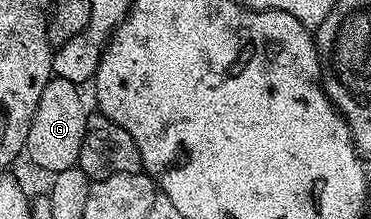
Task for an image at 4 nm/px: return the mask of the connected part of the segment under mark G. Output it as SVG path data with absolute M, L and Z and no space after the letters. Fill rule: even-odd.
M55 76L44 86L24 149L27 158L29 156L39 171L55 174L77 165L88 115L80 92L81 89L76 84Z

